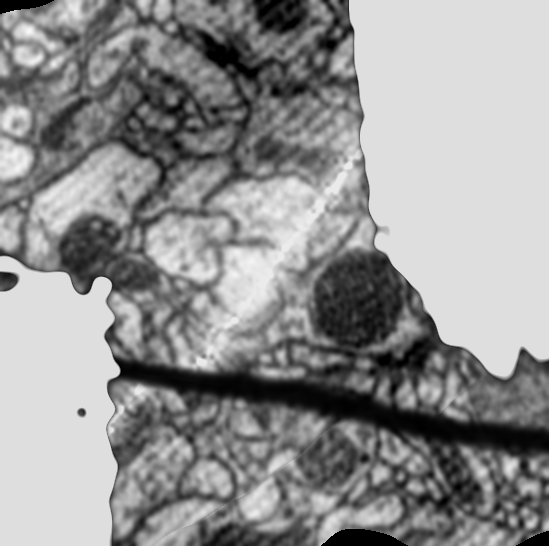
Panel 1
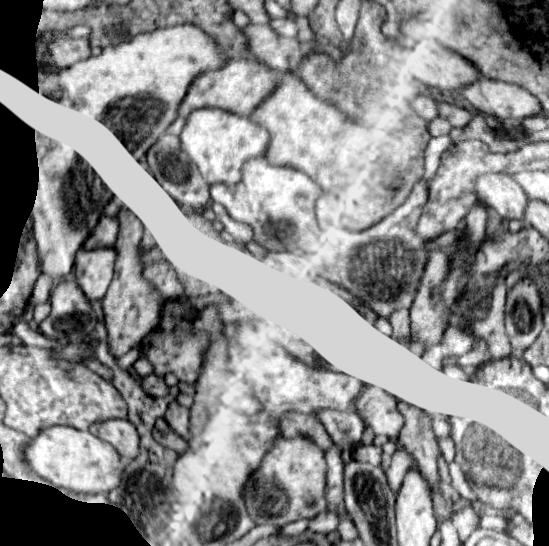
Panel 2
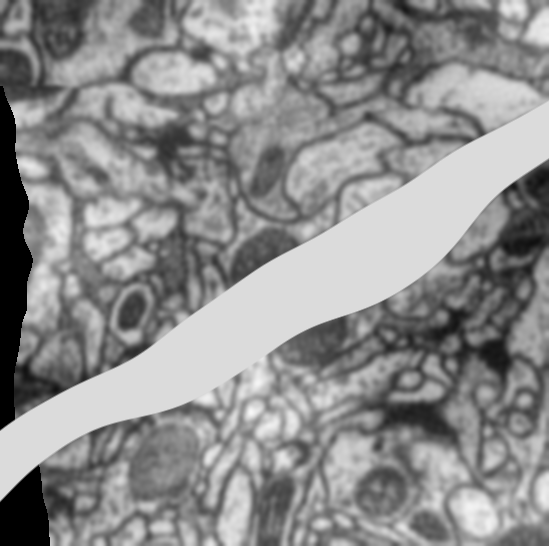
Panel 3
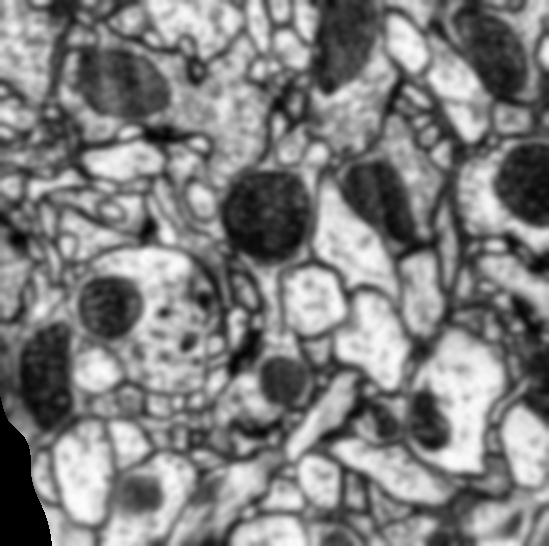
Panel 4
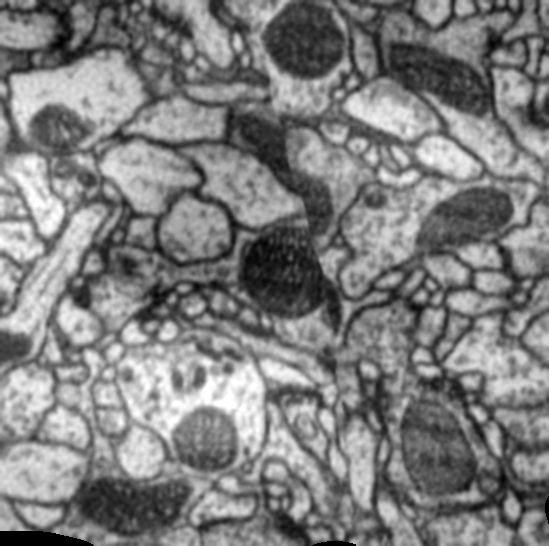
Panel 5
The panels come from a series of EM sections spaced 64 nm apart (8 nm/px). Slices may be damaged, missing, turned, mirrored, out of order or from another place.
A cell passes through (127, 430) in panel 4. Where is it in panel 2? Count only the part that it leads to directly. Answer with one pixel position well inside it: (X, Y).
(120, 434)

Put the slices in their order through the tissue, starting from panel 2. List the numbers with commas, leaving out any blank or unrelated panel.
2, 3, 1, 5, 4

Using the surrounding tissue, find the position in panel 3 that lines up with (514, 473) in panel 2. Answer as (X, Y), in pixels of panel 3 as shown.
(141, 480)

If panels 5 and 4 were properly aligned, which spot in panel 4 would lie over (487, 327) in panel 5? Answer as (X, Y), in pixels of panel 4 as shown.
(237, 23)

